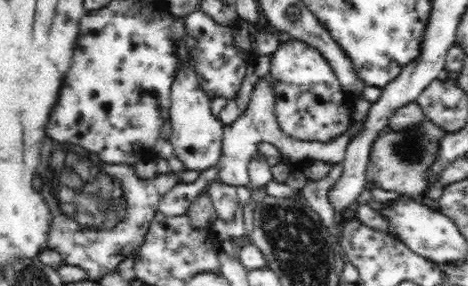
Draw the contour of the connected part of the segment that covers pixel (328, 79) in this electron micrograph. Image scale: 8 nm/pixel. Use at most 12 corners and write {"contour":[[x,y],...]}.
{"contour":[[317,48],[270,55],[287,137],[329,143],[352,124],[353,97]]}

